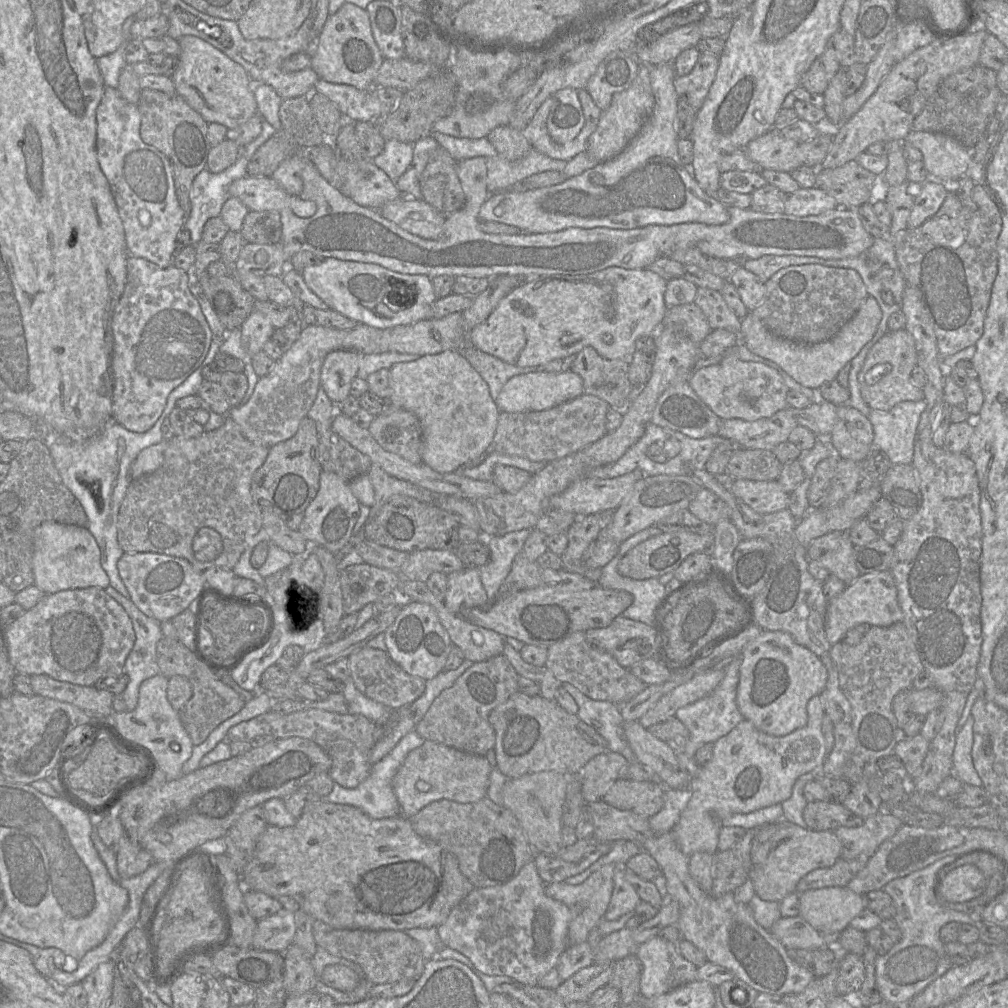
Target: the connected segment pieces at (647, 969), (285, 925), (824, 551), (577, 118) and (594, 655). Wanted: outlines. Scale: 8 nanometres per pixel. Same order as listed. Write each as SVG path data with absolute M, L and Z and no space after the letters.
M650 938L639 946L635 955L642 964L640 996L652 998L666 994L697 980L697 966L679 952L677 943Z
M282 908L257 921L251 947L283 954L293 943L295 932L294 912Z
M832 531L814 539L807 548L809 561L816 561L846 585L854 582L860 573L856 567L854 545L847 532Z
M564 88L553 96L554 104L547 118L547 129L552 140L565 144L573 140L584 125L584 114L577 90Z
M583 631L574 632L563 640L549 646L545 666L551 671L560 683L570 683L591 699L608 701L616 705L622 705L635 698L647 685L634 676L629 669L619 665L609 653L590 645Z

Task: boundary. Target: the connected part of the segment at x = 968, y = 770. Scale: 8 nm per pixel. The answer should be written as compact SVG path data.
M969 716L962 729L956 735L953 751L953 776L956 776L963 784L983 786L971 756L973 745L974 718Z

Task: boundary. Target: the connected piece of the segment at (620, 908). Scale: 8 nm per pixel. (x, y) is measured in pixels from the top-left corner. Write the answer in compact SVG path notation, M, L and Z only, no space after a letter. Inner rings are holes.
M623 867L615 871L613 881L612 896L604 915L604 919L609 921L634 912L636 906L642 901L633 886L625 879Z

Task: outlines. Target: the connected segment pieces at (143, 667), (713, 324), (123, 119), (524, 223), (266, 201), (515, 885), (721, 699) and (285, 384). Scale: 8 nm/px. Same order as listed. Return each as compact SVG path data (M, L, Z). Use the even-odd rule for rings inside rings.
M110 585L104 590L125 609L135 632L135 644L124 665L124 674L129 681L122 693L126 711L132 711L138 704L141 683L160 673L156 648L163 634L160 622L146 616L128 597L124 597Z
M698 287L694 304L701 308L712 330L740 333L741 319L728 307L719 291Z
M104 88L101 102L96 110L96 124L97 160L109 183L123 224L128 255L145 258L162 268L172 265L177 252L176 236L184 225L185 214L176 195L173 170L169 159L155 147L142 141L139 135L141 116L138 106L124 100L117 88ZM140 210L147 210L151 215L151 223L147 227L142 226L139 221L138 212Z
M673 63L651 66L650 82L655 98L652 114L617 156L557 185L523 192L492 193L480 208L479 221L511 225L522 233L531 234L572 227L626 230L648 225L721 225L728 222L728 207L708 195L679 158L674 129L679 99L675 78Z
M246 175L232 182L228 193L229 196L239 198L251 211L281 211L289 208L298 217L308 218L317 209L314 201L288 194L272 177Z
M533 859L507 883L496 886L473 888L452 909L447 919L437 927L442 943L468 957L482 973L505 975L520 986L536 986L557 962L568 946L568 927L572 919L570 909L562 902L547 896L546 884L541 879Z
M738 656L725 668L724 678L714 691L702 699L678 709L675 713L675 717L689 731L689 739L683 750L688 757L694 758L696 751L702 745L709 742L714 743L727 735L744 719L736 704L740 666L741 656Z
M462 312L449 314L441 319L426 319L419 322L379 329L357 324L352 329L305 325L299 338L274 362L271 371L261 377L251 398L243 405L232 407L226 417L240 427L243 435L256 445L273 447L293 437L300 422L307 416L320 387L323 361L333 350L349 349L360 354L398 352L427 355L449 349L460 349L468 339Z

